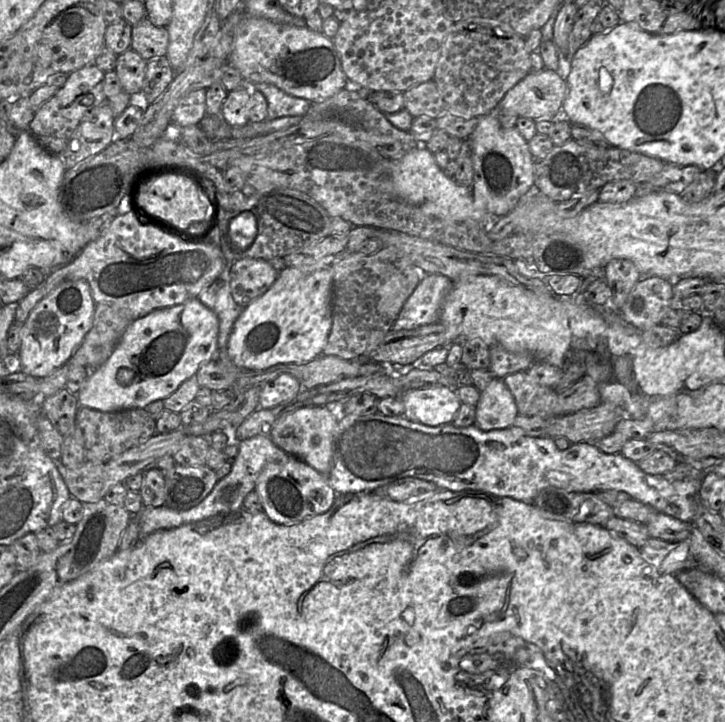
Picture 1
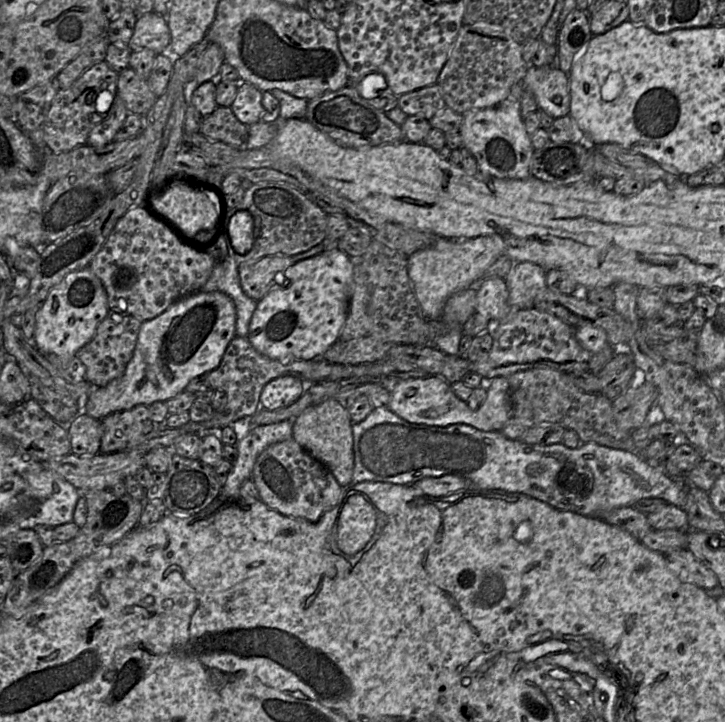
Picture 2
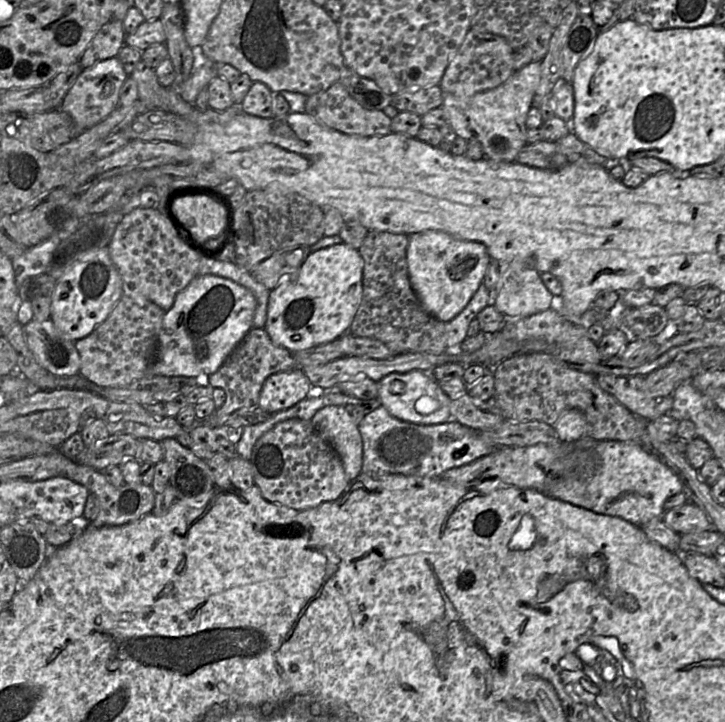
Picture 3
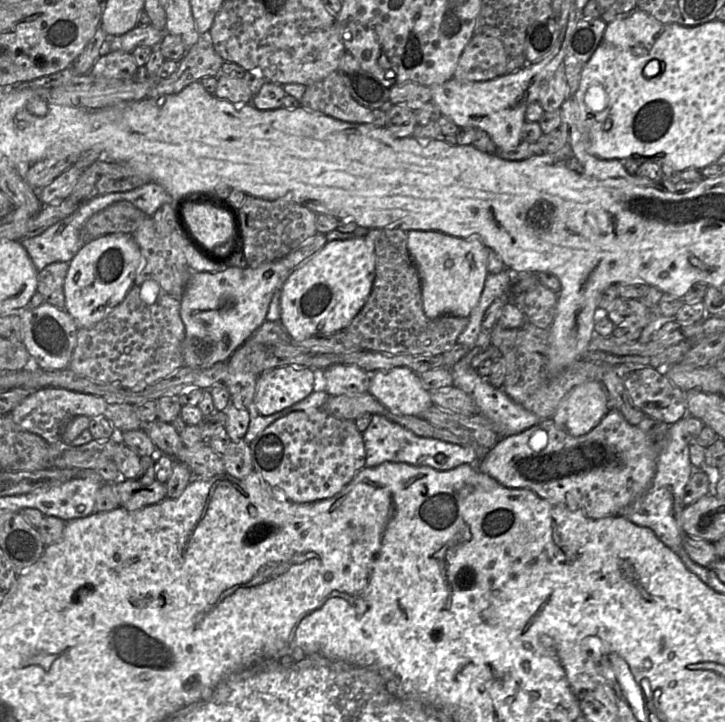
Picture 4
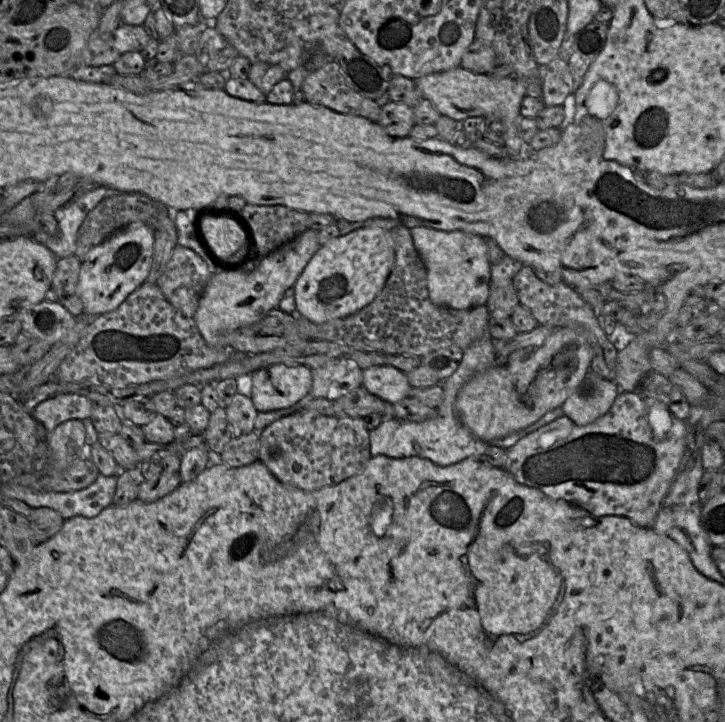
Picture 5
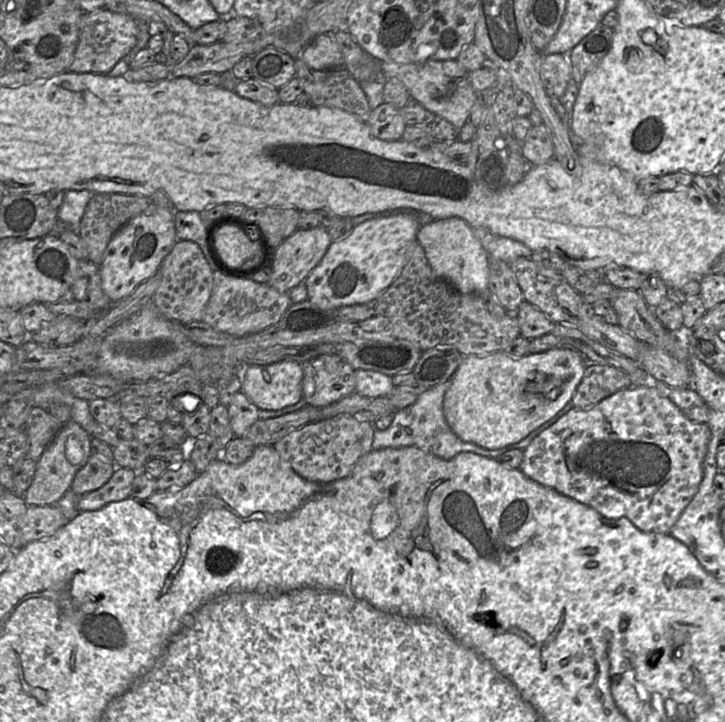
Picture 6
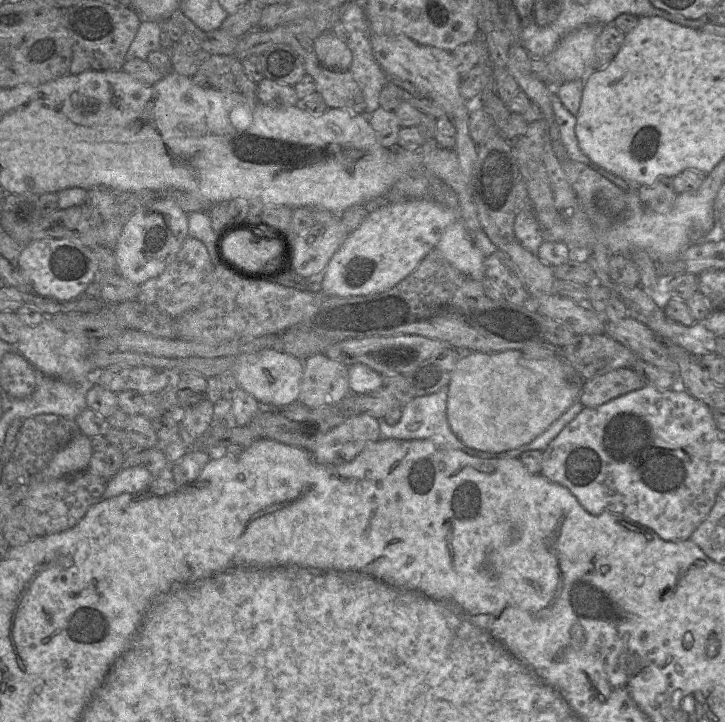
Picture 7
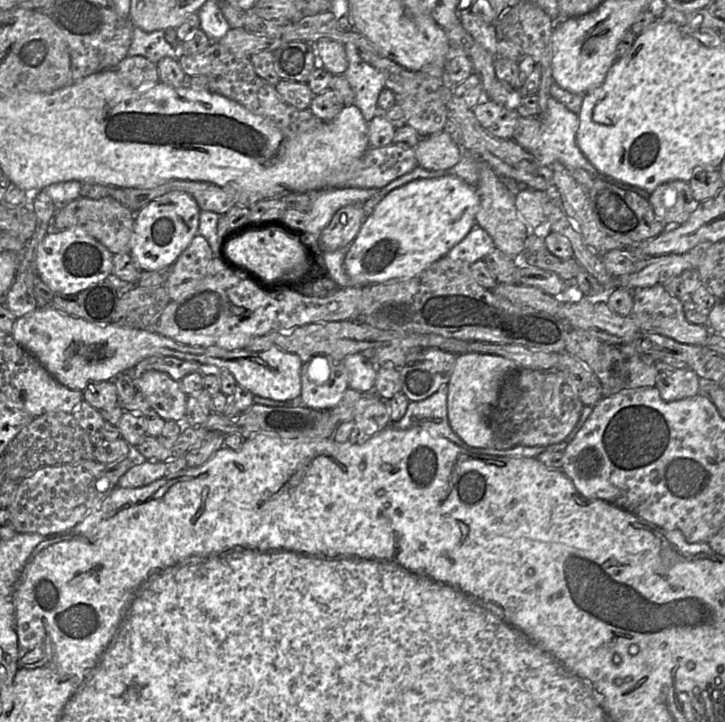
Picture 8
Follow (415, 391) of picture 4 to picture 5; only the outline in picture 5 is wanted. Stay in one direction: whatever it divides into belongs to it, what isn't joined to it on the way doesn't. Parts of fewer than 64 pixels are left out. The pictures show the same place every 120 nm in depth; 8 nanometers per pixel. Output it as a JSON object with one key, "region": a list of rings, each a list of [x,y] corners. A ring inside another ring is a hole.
{"region":[[[373,366],[364,370],[362,387],[389,404],[409,397],[411,389],[407,375],[394,366]]]}

